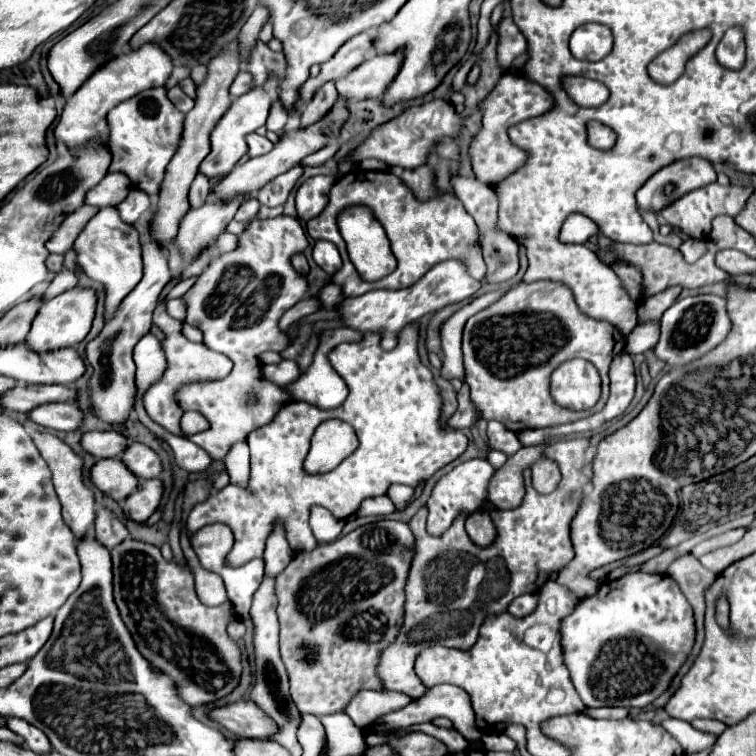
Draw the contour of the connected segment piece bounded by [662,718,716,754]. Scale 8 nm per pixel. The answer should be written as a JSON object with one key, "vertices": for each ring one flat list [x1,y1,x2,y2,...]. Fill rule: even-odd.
{"vertices":[[670,718,666,722,662,722,662,726,682,744,684,752,686,754,694,754,712,746,716,736,714,734,706,734,706,732,700,732,700,730,694,730,688,722,684,720,676,720,676,718]]}

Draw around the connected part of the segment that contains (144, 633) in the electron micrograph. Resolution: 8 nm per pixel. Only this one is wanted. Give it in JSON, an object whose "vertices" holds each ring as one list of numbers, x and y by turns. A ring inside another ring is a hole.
{"vertices":[[128,538,120,542,116,548,112,548,110,554,112,554,112,572,114,572,114,600,142,656,156,670,174,678,180,690,180,698,190,706,210,704,228,696,240,684,240,676,242,676,242,652,238,644,230,640,230,636,226,634,226,626,234,618,232,604,226,602,216,608,204,606,194,594,194,576,190,568,188,566,180,568,176,560,166,562,160,550,152,544]]}

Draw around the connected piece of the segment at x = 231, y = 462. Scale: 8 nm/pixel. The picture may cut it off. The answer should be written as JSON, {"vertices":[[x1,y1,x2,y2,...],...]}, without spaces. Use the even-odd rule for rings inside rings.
{"vertices":[[238,442,230,448,226,456,226,470,230,474,230,482,240,484,240,488,248,488,248,470,250,470,250,450,244,442]]}

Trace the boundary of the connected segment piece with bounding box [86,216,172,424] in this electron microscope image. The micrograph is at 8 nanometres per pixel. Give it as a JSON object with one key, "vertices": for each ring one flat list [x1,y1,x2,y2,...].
{"vertices":[[146,216,142,220,144,276,142,276,140,284,124,298,114,320,104,324,102,334,98,338,94,338,92,342,88,342,88,346,86,346,86,360,94,368,94,374,90,378,94,412,98,414,98,418,102,418,110,424,120,424,132,414,134,398,136,398,136,382,134,382,136,364,132,360,132,350,134,350,136,342,150,332,152,312,158,304,158,296,160,296,162,288,168,284,168,280,172,278,170,268,168,268,166,248,162,244,156,244,156,240,150,238,150,220,152,220,152,216]]}

